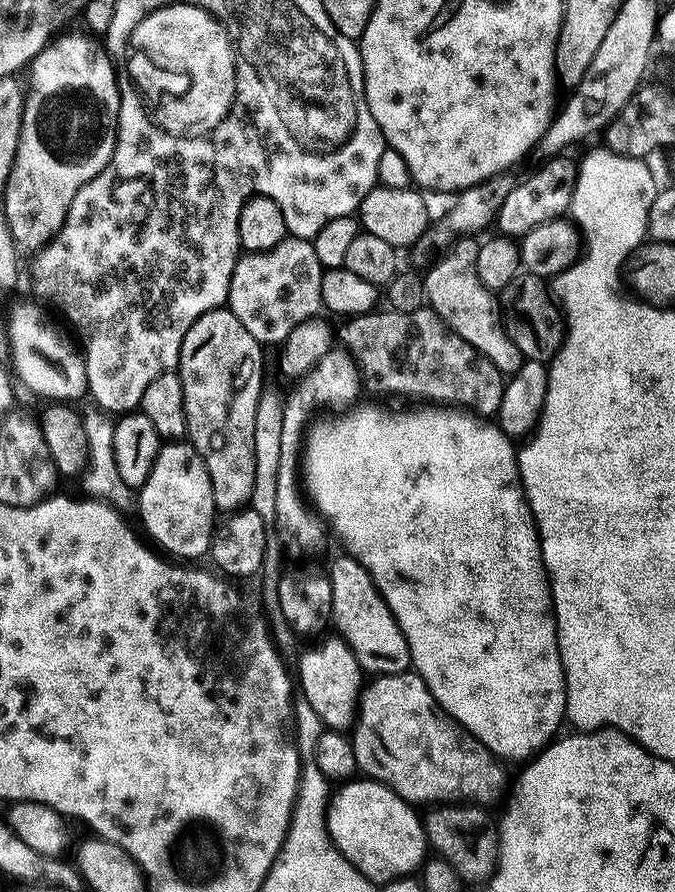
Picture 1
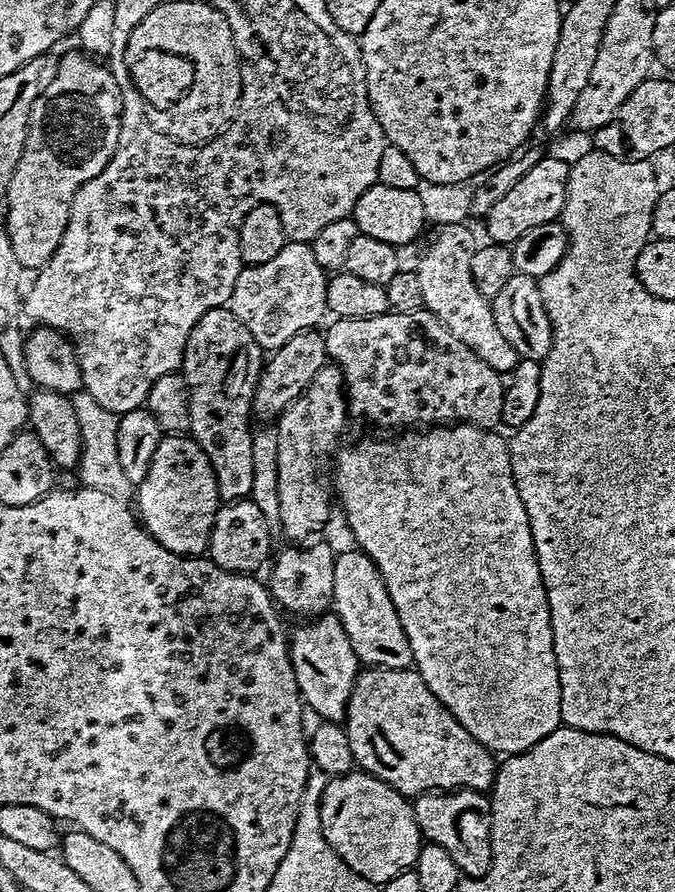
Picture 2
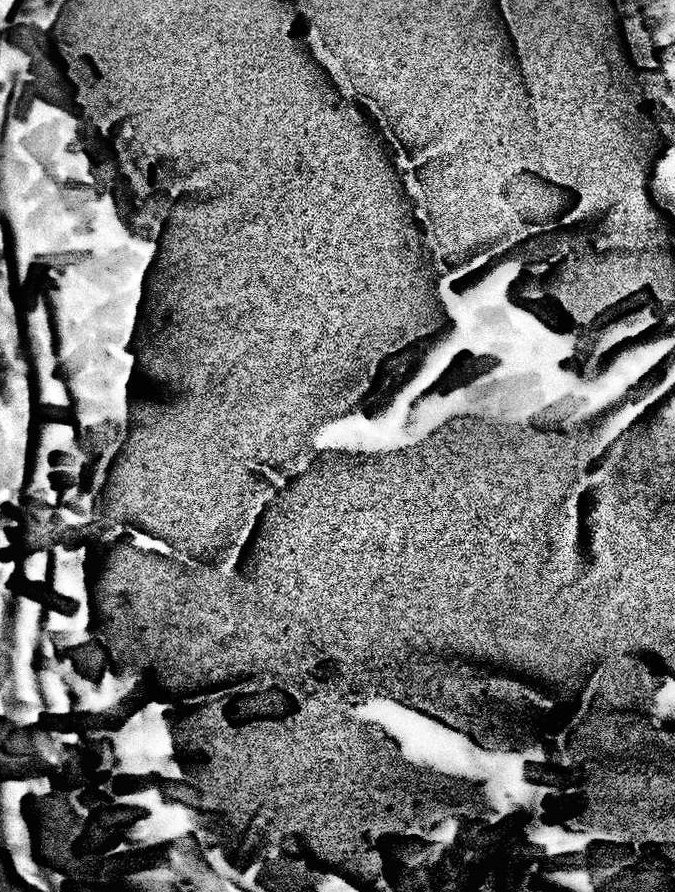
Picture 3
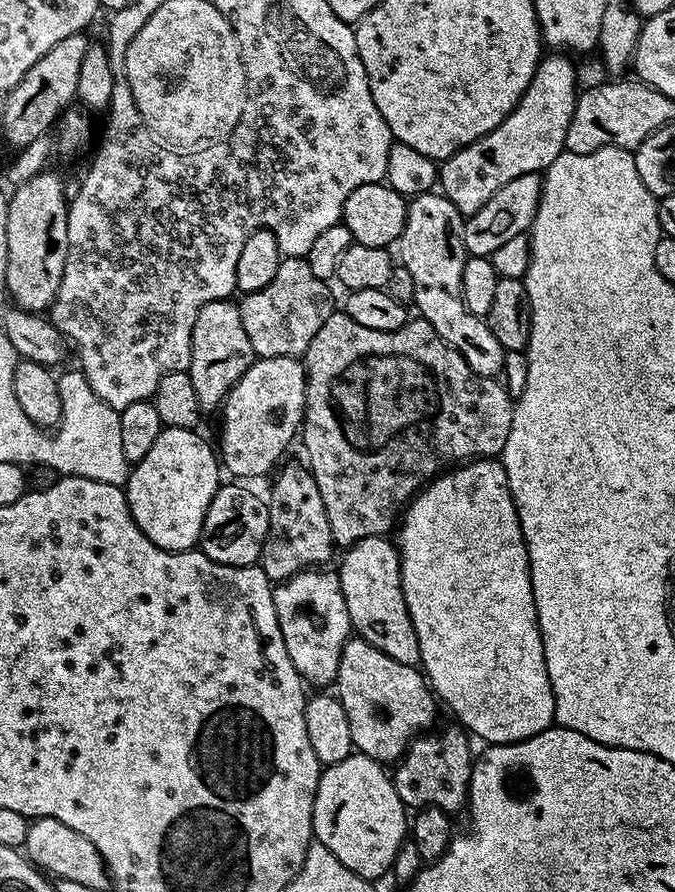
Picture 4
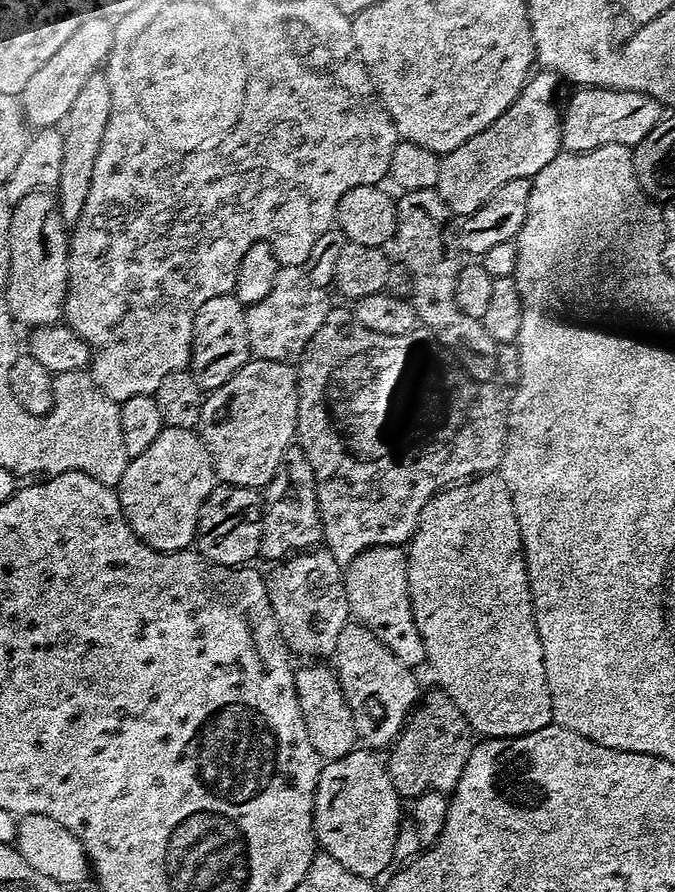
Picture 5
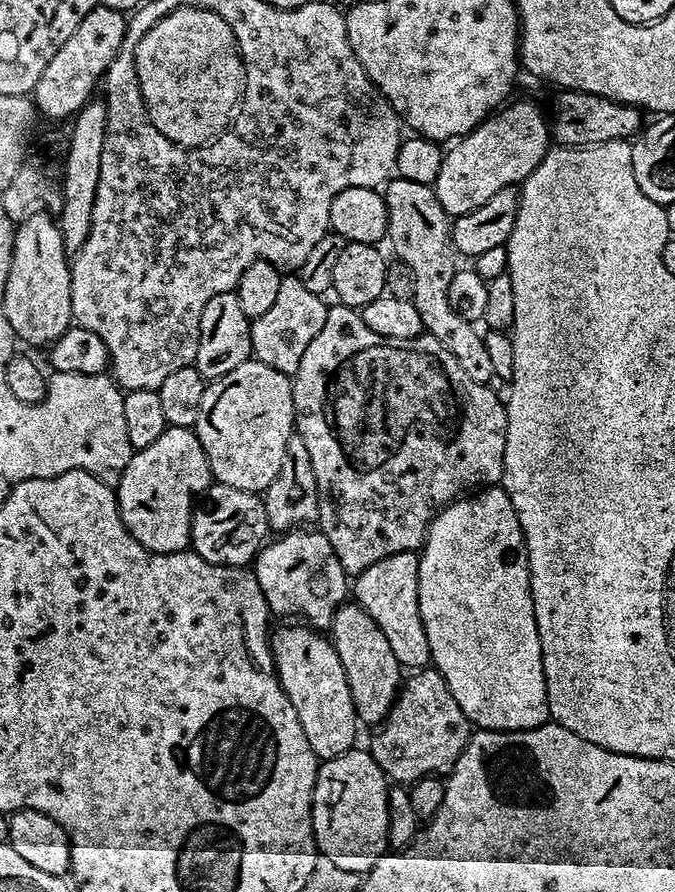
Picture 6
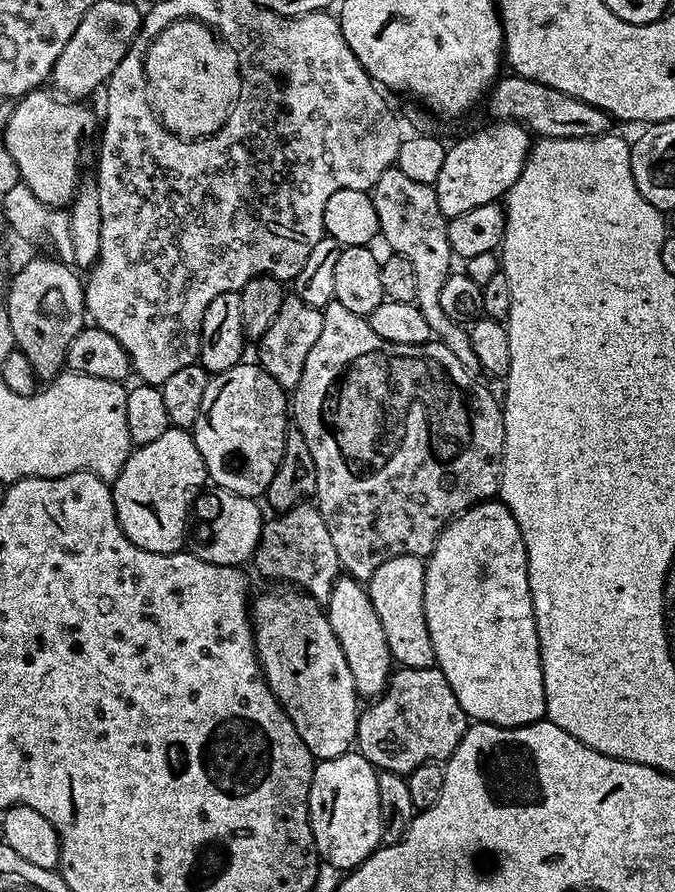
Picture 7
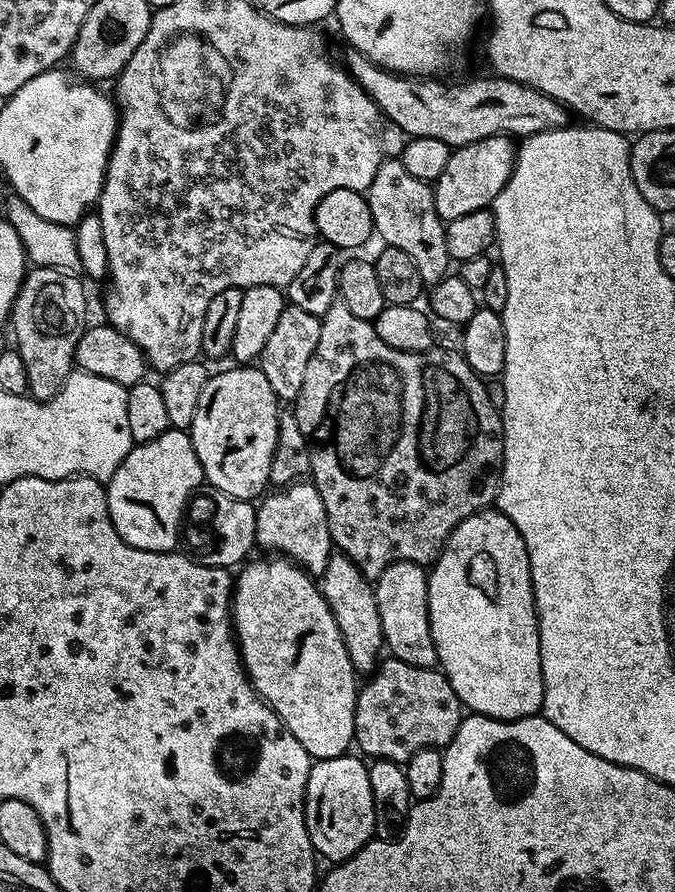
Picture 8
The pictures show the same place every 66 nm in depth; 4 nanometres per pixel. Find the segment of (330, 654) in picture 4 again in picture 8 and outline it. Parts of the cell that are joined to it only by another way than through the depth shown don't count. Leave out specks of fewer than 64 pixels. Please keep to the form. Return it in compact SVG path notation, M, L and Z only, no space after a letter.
M297 482L272 491L256 504L257 545L261 549L269 548L272 551L269 553L279 554L304 569L309 576L319 578L334 555L326 506L322 506L322 494L318 494L315 484L311 482Z

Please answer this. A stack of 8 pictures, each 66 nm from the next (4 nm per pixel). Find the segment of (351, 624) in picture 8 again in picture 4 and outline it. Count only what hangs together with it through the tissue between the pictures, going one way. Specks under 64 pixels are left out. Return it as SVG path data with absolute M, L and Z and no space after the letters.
M349 638L344 644L334 688L346 710L346 718L350 718L350 734L355 751L381 762L399 761L413 737L429 727L428 719L436 712L434 693L419 667L394 662L394 658L382 654L382 650L359 638Z

